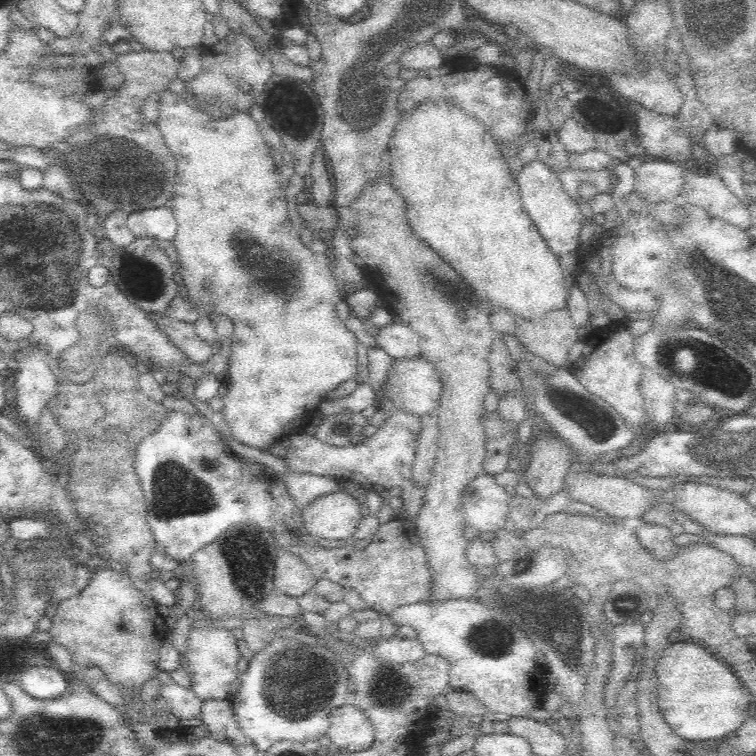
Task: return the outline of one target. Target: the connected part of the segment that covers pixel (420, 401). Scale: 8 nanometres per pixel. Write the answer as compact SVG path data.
M413 356L394 359L388 369L388 378L384 384L383 392L390 398L391 404L404 412L417 417L424 416L436 409L437 400L441 395L442 381L436 369L424 357Z

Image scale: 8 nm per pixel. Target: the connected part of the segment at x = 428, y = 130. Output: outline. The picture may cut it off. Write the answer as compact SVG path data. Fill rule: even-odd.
M428 98L404 114L389 142L388 181L406 203L412 233L458 271L480 299L490 303L496 311L541 317L554 309L565 308L566 278L562 276L558 256L546 245L523 209L517 179L498 148L502 145L478 118L466 118L466 112L446 98Z

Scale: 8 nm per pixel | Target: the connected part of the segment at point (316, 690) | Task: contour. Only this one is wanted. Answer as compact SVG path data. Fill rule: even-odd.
M281 633L268 642L262 650L256 652L254 655L249 656L248 668L239 676L239 687L237 693L230 697L231 704L233 705L237 722L240 725L240 730L244 731L244 735L248 737L257 748L258 751L266 752L274 743L280 740L290 740L300 743L305 743L309 740L318 740L321 736L326 734L327 728L330 728L330 712L334 708L340 708L342 704L346 704L345 699L349 693L349 674L347 670L346 662L340 656L336 656L334 652L331 652L330 647L322 646L322 648L314 648L315 644L300 643L298 637L284 638Z

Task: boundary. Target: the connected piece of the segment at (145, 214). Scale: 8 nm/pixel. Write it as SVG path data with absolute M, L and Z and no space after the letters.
M168 204L131 212L127 214L126 225L135 238L147 237L170 243L174 240L176 230L178 230L175 216Z

